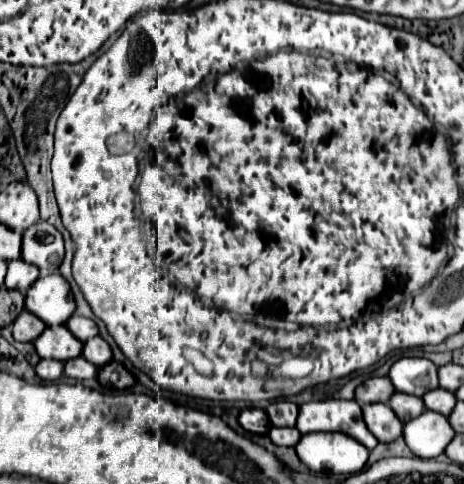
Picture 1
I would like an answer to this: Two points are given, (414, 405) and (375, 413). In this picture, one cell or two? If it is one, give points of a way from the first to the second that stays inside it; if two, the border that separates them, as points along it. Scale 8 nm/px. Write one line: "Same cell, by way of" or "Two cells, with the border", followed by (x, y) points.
Two cells, with the border (387, 403), (387, 406), (395, 412), (395, 416), (404, 423)

